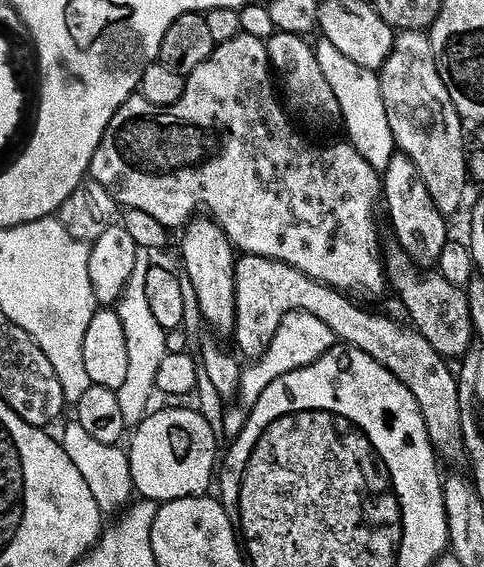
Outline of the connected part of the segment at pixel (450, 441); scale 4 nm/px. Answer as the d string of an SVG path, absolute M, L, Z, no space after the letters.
M240 255L235 262L235 330L233 333L233 341L235 340L236 346L239 347L245 355L249 356L247 358L258 358L269 346L270 339L273 338L274 331L277 330L278 323L281 322L281 318L285 317L285 314L295 309L317 310L322 322L325 322L325 325L329 326L329 328L335 332L336 337L338 337L342 343L353 346L357 350L365 350L365 354L369 354L369 358L373 358L373 362L381 362L381 366L385 366L385 370L389 370L389 374L396 376L396 378L407 387L409 394L413 394L413 398L417 398L417 406L421 410L421 418L425 422L425 430L429 434L429 442L436 453L438 453L442 459L444 456L451 464L464 463L465 453L463 450L463 435L461 434L461 410L459 409L459 399L457 398L457 376L453 371L452 365L450 368L450 366L447 365L450 363L448 363L444 357L439 356L437 350L433 350L433 346L429 346L429 342L425 342L425 338L415 327L406 326L407 328L402 328L397 321L389 320L385 316L370 316L365 309L358 308L351 300L354 299L352 299L350 295L340 292L338 288L330 288L327 284L321 283L320 280L309 278L304 272L297 270L293 266L289 266L283 260L274 260L273 258L265 258L264 256Z

